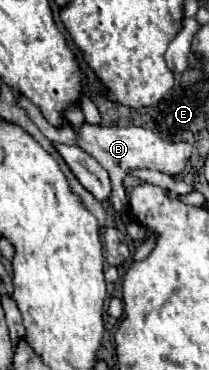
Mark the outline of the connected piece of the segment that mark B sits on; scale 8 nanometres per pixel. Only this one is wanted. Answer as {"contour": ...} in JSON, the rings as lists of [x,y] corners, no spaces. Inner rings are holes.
{"contour":[[[18,96],[18,104],[28,112],[30,120],[40,128],[40,132],[52,140],[52,142],[60,142],[60,144],[74,144],[74,146],[80,146],[84,152],[88,152],[94,160],[98,160],[110,174],[110,180],[112,180],[112,206],[116,212],[120,212],[122,216],[122,222],[130,222],[128,218],[128,206],[124,206],[124,194],[122,194],[122,178],[126,176],[128,170],[132,168],[148,168],[148,170],[158,170],[158,172],[164,172],[168,176],[178,176],[190,156],[192,156],[192,144],[190,142],[184,142],[184,140],[168,140],[168,138],[162,138],[160,134],[148,130],[148,128],[136,128],[136,126],[130,126],[130,128],[106,128],[106,126],[90,126],[90,124],[84,124],[80,134],[74,134],[74,130],[70,128],[70,124],[64,124],[60,130],[50,126],[44,116],[38,112],[38,108],[28,102],[24,96]]]}

